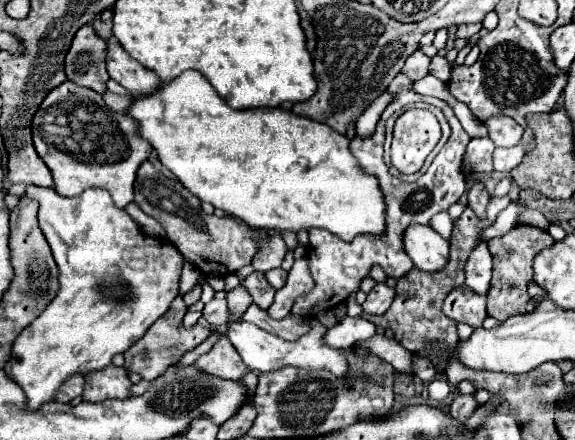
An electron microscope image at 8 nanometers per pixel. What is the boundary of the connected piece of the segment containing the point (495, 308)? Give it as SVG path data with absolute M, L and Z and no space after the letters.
M516 225L514 229L510 229L506 235L502 237L494 237L488 241L490 253L494 257L494 275L492 275L492 283L488 289L488 315L494 317L496 321L504 323L508 317L512 315L520 315L526 313L526 303L528 303L528 283L534 281L532 275L532 263L534 257L552 247L554 239L550 237L548 231L532 227L532 225Z

